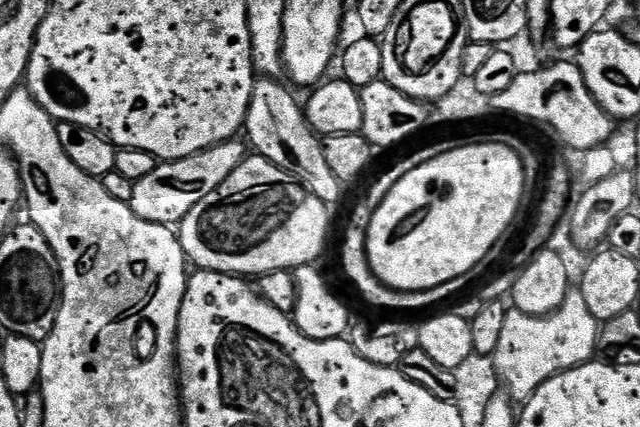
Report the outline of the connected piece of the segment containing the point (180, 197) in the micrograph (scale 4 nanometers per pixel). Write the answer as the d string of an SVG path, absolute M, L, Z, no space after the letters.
M237 138L226 140L224 144L217 144L194 156L158 163L157 168L151 170L151 174L147 174L147 178L134 183L129 207L135 214L139 214L139 218L147 222L180 225L184 216L191 214L191 210L195 210L195 206L199 206L199 202L207 198L207 194L223 186L223 182L227 182L230 174L245 159L247 148L242 141L242 145L239 141Z

